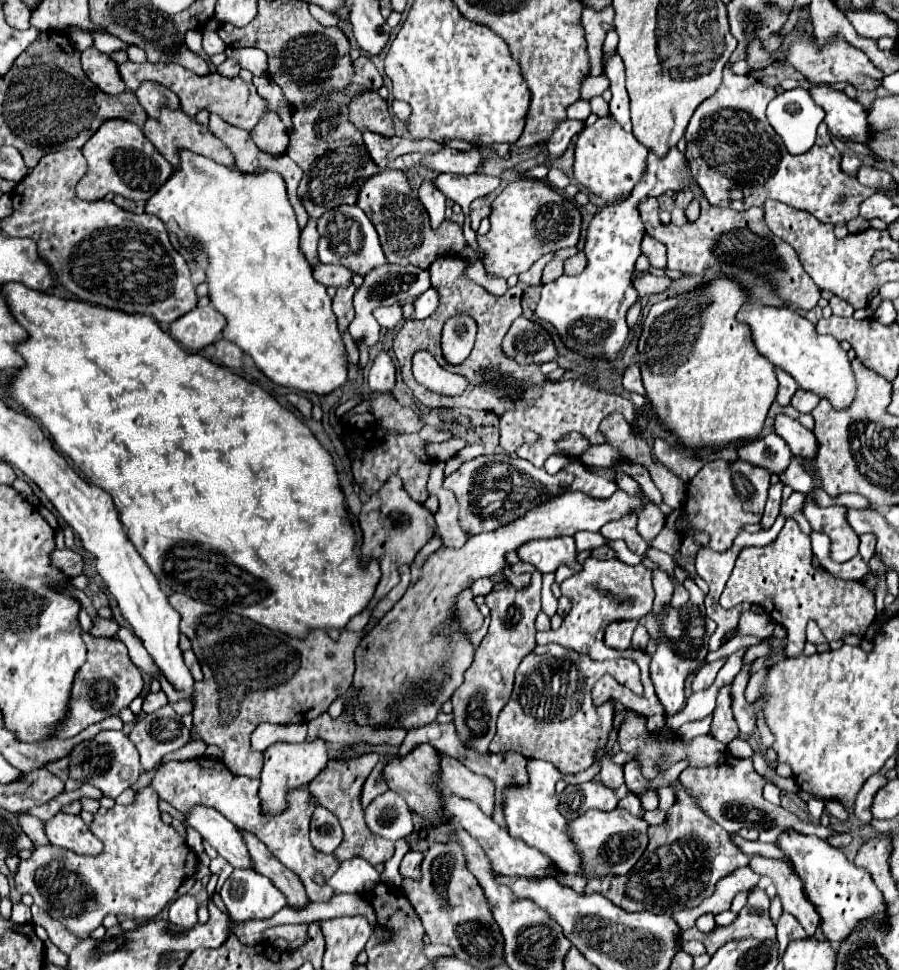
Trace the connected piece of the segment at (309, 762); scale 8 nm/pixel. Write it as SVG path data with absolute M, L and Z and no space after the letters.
M315 739L313 743L275 743L265 749L265 765L261 773L261 809L265 815L281 815L287 809L287 793L289 789L307 787L329 763L325 741Z

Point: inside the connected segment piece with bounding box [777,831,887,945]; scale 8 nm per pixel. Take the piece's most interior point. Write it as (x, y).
(844, 895)

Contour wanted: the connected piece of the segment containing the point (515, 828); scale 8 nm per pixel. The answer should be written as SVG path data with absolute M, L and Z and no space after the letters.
M529 761L529 785L525 789L513 789L513 793L505 793L505 819L513 837L521 837L527 845L549 853L549 857L553 857L563 871L579 873L581 853L569 835L569 821L557 809L559 799L555 795L555 783L559 779L563 779L563 775L557 773L553 765L545 761Z

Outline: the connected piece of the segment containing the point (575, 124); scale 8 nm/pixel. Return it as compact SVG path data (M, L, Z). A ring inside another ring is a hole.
M563 121L561 125L557 125L557 129L553 131L553 137L547 141L547 149L551 153L551 157L559 157L565 153L569 141L573 135L577 135L583 129L583 121Z

